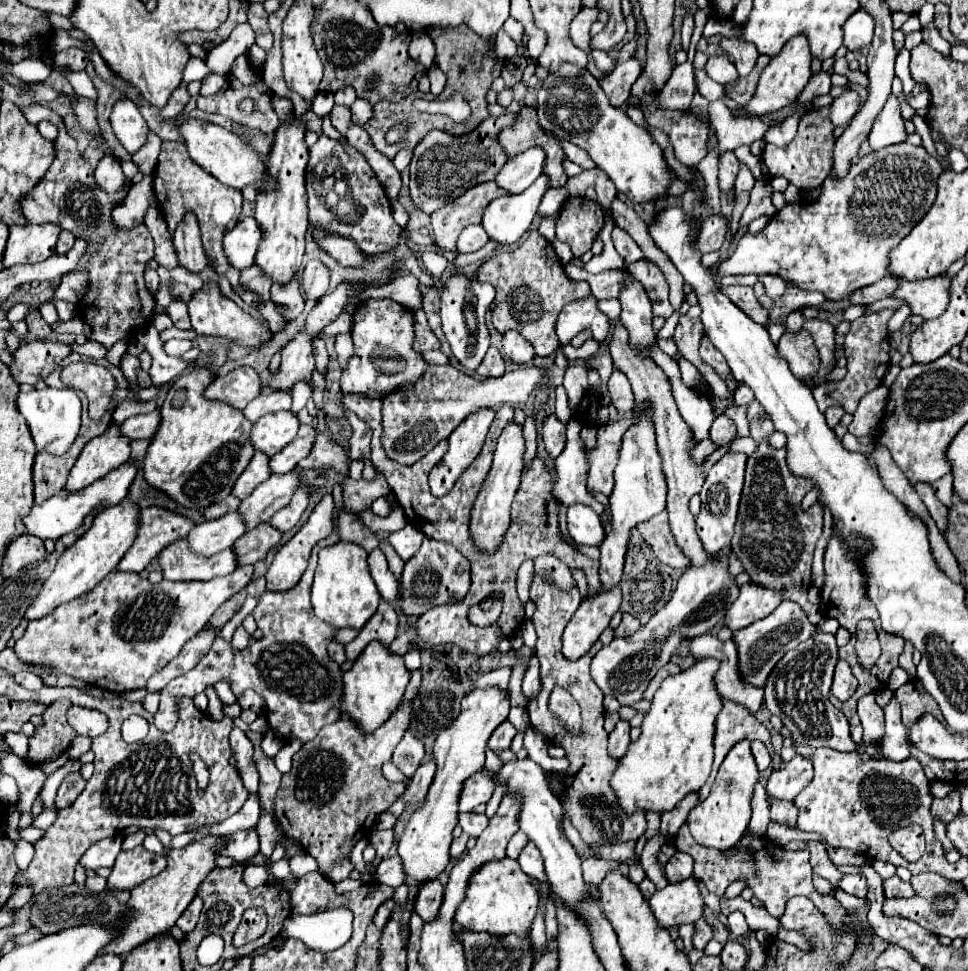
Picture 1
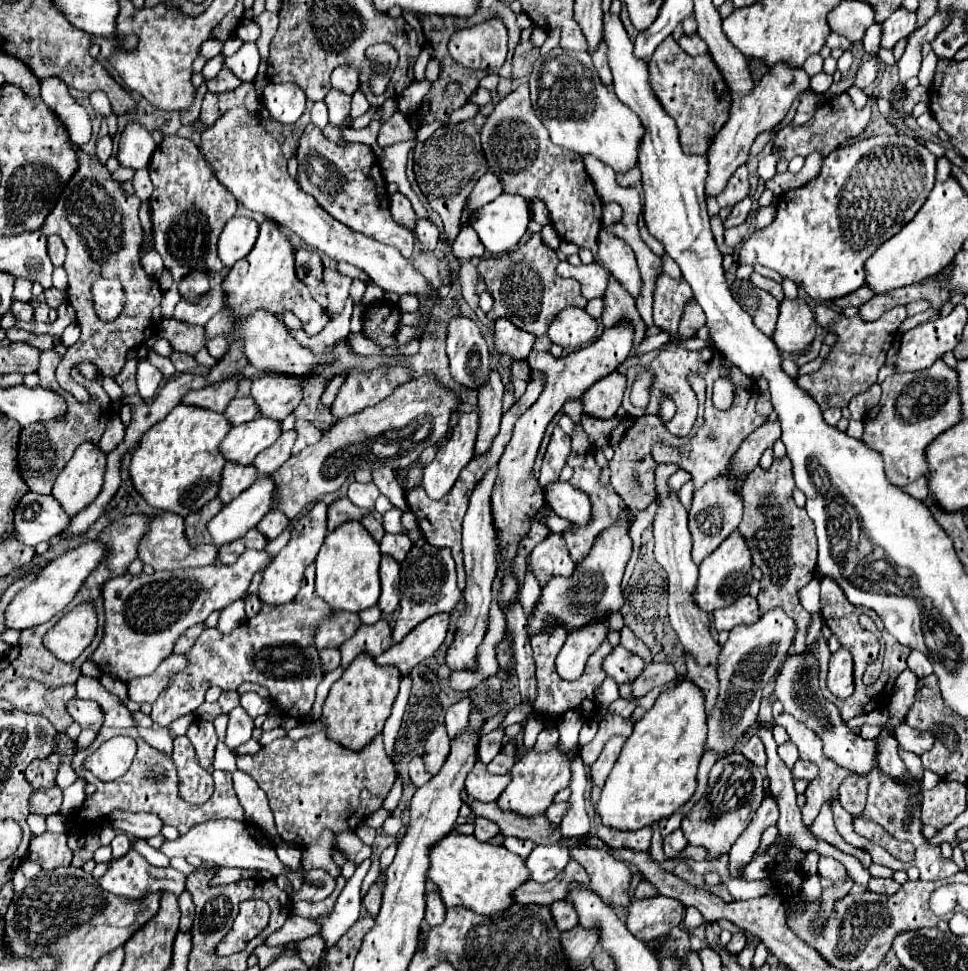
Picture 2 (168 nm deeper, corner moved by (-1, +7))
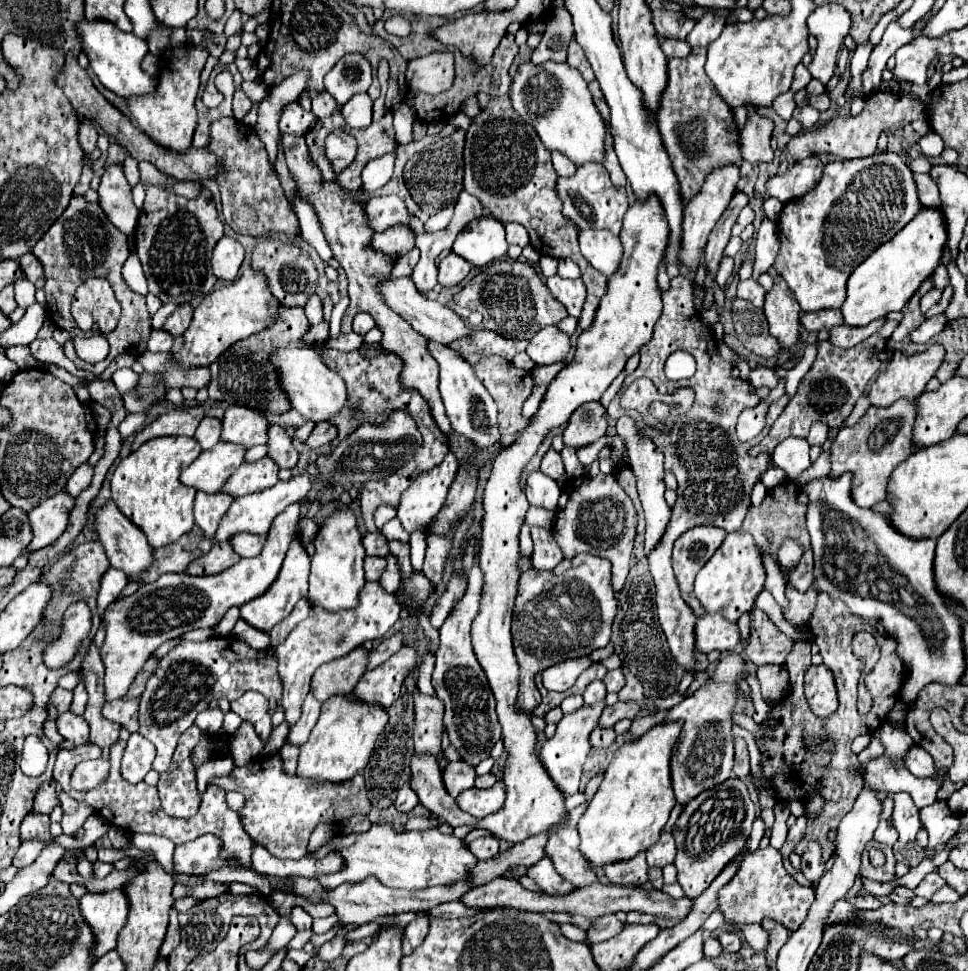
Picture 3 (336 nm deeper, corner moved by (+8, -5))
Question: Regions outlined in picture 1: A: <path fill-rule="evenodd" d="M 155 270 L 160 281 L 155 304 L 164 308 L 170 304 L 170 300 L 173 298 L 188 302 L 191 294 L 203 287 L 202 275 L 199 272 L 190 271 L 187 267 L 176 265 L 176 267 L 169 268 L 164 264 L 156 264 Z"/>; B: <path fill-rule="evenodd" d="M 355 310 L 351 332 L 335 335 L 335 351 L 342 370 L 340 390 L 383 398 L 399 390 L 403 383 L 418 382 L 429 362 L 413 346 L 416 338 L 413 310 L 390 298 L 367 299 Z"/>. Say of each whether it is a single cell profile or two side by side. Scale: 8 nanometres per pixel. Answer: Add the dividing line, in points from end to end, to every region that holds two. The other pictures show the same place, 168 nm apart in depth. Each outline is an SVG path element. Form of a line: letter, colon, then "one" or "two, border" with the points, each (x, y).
A: one
B: two, border (349, 333), (353, 353), (347, 359), (343, 370)

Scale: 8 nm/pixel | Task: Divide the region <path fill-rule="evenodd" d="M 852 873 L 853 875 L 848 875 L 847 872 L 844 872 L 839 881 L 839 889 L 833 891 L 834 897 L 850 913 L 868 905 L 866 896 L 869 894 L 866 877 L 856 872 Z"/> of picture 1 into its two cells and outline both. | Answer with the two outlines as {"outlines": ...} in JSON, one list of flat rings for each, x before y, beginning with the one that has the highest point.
{"outlines":[[[844,872,839,881,839,890,849,895,866,898,867,894,869,894,869,884,867,883,866,877,856,872,852,873,853,875,848,875,847,872]],[[839,889,833,891,833,894,839,903,841,903,841,905,844,906,844,908,850,913,855,910,860,910,865,905,868,905,868,900,866,898,849,895]]]}

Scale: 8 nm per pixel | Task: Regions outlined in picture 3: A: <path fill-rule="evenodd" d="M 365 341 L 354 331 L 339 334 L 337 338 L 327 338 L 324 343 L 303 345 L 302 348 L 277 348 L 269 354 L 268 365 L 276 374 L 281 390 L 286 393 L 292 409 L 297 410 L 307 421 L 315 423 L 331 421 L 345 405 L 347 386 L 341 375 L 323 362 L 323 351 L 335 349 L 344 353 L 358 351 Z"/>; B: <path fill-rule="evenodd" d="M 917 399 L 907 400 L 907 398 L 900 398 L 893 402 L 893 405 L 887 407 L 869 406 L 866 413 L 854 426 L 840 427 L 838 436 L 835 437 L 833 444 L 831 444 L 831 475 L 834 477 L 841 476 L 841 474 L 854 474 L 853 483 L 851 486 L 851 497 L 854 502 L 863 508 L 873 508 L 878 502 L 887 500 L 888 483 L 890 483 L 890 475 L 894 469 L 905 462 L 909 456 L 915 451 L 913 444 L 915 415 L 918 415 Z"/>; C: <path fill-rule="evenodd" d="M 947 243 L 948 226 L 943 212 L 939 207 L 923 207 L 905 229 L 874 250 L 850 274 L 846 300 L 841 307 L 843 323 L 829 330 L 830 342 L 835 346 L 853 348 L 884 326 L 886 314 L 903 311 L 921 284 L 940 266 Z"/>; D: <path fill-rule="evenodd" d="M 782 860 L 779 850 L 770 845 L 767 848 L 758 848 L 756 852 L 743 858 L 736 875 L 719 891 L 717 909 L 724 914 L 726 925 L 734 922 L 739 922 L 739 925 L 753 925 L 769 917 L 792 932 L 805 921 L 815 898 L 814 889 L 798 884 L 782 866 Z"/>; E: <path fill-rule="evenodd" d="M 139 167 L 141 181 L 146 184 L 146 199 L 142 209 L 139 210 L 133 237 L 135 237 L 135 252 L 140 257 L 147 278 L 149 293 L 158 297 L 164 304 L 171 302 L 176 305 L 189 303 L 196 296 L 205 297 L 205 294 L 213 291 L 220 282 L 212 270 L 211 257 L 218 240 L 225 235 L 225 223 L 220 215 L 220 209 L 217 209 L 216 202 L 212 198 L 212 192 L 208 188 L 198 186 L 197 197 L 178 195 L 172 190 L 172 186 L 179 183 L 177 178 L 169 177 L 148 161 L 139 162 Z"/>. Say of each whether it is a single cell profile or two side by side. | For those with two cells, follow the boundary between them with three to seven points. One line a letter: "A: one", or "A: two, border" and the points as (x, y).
A: one
B: one
C: two, border (883, 317), (878, 317), (866, 325), (843, 323)
D: one
E: one

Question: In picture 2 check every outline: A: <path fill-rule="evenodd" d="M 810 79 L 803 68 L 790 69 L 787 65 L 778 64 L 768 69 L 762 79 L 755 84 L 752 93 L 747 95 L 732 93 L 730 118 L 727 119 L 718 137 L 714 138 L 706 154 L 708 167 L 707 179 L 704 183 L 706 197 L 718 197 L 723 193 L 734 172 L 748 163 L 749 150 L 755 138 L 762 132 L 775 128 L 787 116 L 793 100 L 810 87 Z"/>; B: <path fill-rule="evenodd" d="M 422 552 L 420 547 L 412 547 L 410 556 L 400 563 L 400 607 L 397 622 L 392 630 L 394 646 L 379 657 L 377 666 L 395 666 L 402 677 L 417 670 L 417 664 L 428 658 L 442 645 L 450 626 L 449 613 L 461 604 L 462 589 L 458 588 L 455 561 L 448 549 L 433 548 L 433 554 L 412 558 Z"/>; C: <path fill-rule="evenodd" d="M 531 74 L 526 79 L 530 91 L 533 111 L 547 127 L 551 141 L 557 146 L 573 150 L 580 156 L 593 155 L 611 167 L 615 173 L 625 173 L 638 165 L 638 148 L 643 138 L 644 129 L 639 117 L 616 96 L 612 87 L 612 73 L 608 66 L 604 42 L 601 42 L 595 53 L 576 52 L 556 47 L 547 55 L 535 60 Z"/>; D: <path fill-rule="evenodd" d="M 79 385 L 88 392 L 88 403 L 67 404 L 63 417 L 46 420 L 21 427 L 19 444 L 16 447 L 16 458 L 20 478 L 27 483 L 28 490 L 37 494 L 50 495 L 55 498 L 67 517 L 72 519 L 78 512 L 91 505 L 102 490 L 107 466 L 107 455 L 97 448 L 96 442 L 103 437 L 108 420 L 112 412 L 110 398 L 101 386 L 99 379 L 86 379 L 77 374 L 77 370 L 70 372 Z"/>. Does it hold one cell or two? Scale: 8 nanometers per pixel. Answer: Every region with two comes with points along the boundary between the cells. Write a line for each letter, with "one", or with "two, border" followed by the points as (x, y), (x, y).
A: one
B: two, border (448, 613), (439, 612), (427, 617), (394, 644)
C: two, border (592, 55), (591, 61), (595, 73), (600, 81), (610, 88)
D: two, border (95, 443), (86, 441), (73, 453), (70, 460), (54, 479), (50, 495)

